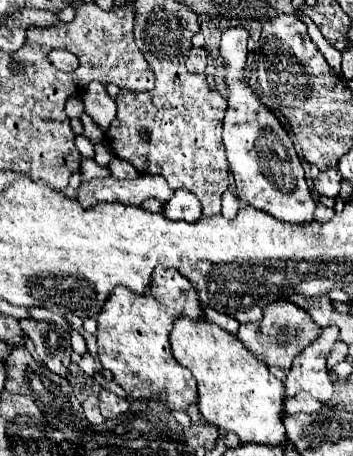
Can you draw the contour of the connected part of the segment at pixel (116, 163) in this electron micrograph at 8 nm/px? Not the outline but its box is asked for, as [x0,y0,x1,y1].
[106,156,138,178]

